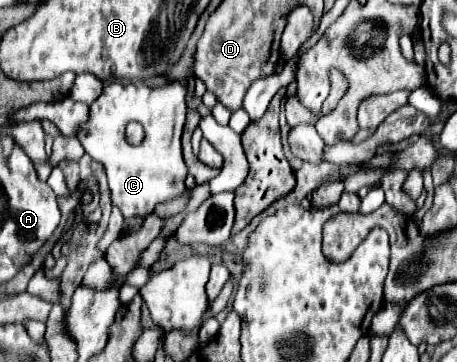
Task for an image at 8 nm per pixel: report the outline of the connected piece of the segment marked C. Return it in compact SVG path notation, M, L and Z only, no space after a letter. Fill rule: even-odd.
M113 81L105 85L97 101L91 103L89 121L79 127L77 139L93 161L105 165L111 201L121 209L125 219L147 215L155 205L175 199L185 191L183 181L187 177L187 167L181 157L181 133L187 113L185 95L187 89L179 81L155 89ZM129 121L137 121L145 129L145 139L137 147L125 141L125 127Z

